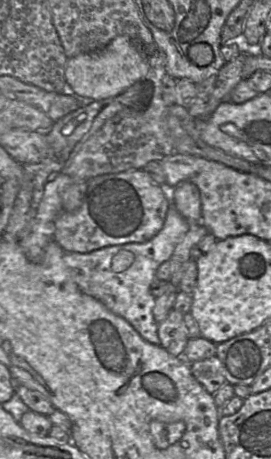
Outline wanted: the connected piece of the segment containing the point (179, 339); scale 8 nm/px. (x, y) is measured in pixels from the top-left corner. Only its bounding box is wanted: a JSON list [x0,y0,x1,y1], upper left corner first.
[158,309,189,357]

